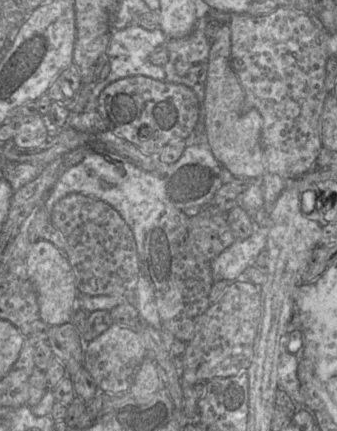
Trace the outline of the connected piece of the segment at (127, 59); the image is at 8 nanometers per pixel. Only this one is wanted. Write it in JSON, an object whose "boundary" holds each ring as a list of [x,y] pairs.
{"boundary":[[[129,25],[121,30],[113,30],[110,44],[106,51],[110,63],[108,76],[92,86],[92,93],[99,95],[110,83],[131,76],[146,76],[159,81],[165,81],[166,74],[162,66],[150,62],[150,54],[156,47],[165,45],[169,38],[161,29],[146,30],[139,25]]]}

